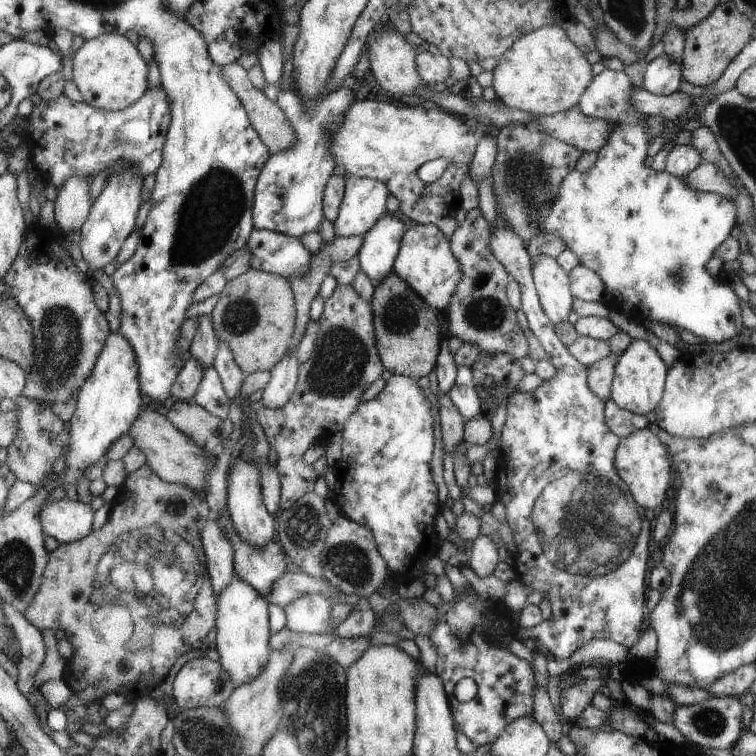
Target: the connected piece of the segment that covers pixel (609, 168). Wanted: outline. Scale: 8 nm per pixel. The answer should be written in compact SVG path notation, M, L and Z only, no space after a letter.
M603 69L584 90L578 109L584 115L612 123L612 134L596 152L596 162L588 171L581 172L575 168L563 178L559 194L541 222L539 232L555 232L555 236L575 254L578 264L599 276L604 296L629 298L628 319L675 324L675 328L687 338L707 343L722 342L739 334L743 328L739 298L717 277L709 276L704 264L729 236L735 224L735 206L724 196L689 190L683 185L682 178L665 170L655 171L644 163L650 136L646 131L646 116L630 111L632 87L624 71Z

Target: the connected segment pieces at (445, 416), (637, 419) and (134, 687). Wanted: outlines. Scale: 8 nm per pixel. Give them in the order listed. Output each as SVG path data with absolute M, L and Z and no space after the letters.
M437 390L437 394L442 446L445 446L445 450L452 454L462 439L464 418L458 413L455 405L445 393L439 393L439 390Z
M610 398L604 401L604 419L609 430L620 439L628 437L636 430L647 428L645 415L636 415L620 409Z
M143 463L137 470L126 475L109 507L106 522L97 530L89 532L87 536L79 540L49 546L48 561L42 572L42 581L30 604L31 610L28 610L26 615L29 622L39 630L60 627L64 632L64 638L72 645L70 657L66 660L64 671L60 676L71 691L71 696L61 708L66 716L67 727L64 730L69 736L73 731L79 731L79 723L82 720L87 722L89 708L100 702L106 694L120 694L130 701L137 697L147 697L149 692L161 682L161 678L165 678L165 674L169 672L169 668L173 666L179 654L189 652L189 650L205 651L208 648L210 640L205 636L207 632L211 632L216 622L215 610L217 610L218 594L212 589L208 562L203 552L203 544L200 542L200 530L204 528L204 520L209 516L206 492L194 491L180 484L165 482L152 467Z

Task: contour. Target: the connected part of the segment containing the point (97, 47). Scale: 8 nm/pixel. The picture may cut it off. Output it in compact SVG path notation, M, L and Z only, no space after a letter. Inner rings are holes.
M101 33L88 39L73 53L72 81L85 104L106 111L118 111L132 105L145 92L147 64L137 48L124 35Z

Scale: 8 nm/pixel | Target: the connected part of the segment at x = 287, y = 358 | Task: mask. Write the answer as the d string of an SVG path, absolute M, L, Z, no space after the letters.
M296 348L285 353L279 362L270 370L270 379L266 383L260 398L261 406L266 409L276 409L283 406L293 392L298 366Z

